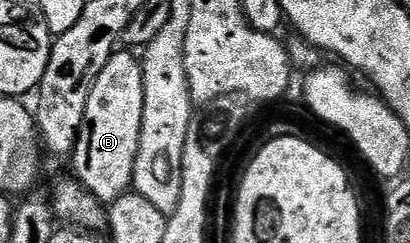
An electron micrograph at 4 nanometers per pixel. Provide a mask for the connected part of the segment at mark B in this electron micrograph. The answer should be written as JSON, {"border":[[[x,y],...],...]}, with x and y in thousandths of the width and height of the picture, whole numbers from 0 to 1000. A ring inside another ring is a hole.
{"border":[[[283,210],[254,259],[254,292],[234,309],[176,650],[178,724],[251,835],[283,823],[327,757],[327,675],[351,473],[351,309],[344,247],[317,218],[324,214]]]}

